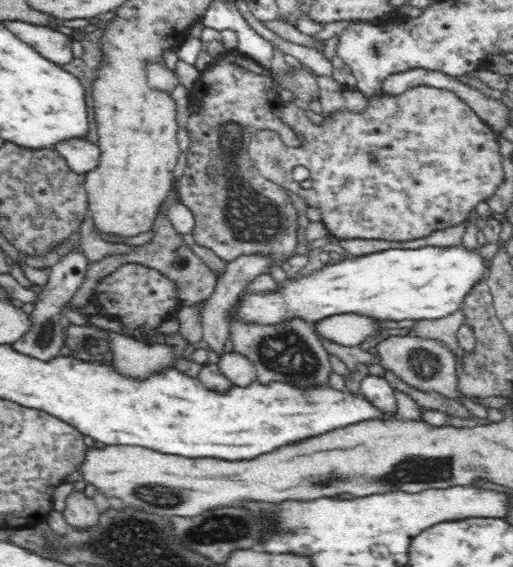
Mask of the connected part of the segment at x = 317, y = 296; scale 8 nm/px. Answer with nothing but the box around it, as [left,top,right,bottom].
[232,243,491,324]

